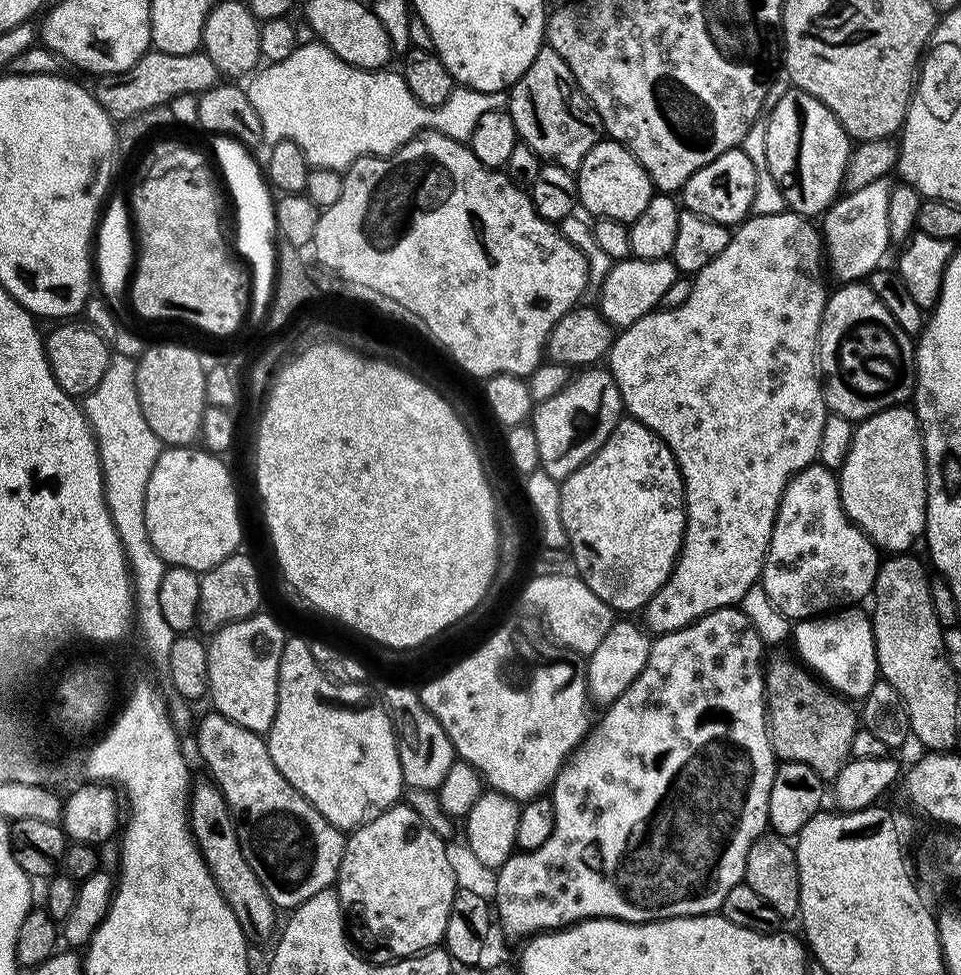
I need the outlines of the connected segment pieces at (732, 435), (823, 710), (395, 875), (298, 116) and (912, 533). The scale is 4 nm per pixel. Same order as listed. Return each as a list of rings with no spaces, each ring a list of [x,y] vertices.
[[[785,210],[783,212],[760,215],[749,215],[748,219],[743,221],[731,233],[731,240],[724,250],[717,257],[714,257],[708,265],[702,266],[699,272],[695,273],[694,279],[692,280],[692,289],[690,290],[690,298],[686,298],[686,302],[682,302],[682,306],[677,308],[665,308],[663,310],[653,310],[647,312],[642,318],[638,318],[638,322],[634,322],[630,327],[623,329],[615,337],[612,343],[612,348],[609,349],[606,355],[606,367],[611,372],[614,382],[618,386],[620,391],[620,397],[624,403],[624,412],[629,417],[638,422],[642,422],[642,426],[647,428],[655,434],[663,444],[669,448],[674,454],[676,459],[676,465],[680,468],[680,477],[684,479],[684,511],[686,513],[686,523],[684,525],[684,541],[680,544],[680,554],[676,562],[675,568],[672,570],[672,575],[668,577],[667,582],[660,588],[656,593],[648,599],[647,604],[642,609],[642,617],[644,616],[644,622],[642,621],[643,627],[652,634],[663,634],[665,632],[676,632],[680,628],[686,627],[688,624],[694,624],[700,617],[710,614],[714,610],[719,608],[730,608],[741,603],[743,596],[758,584],[764,571],[764,559],[768,553],[768,547],[770,546],[770,538],[772,537],[772,531],[774,530],[774,522],[776,521],[776,515],[780,509],[780,503],[782,502],[782,494],[786,490],[786,486],[790,481],[795,478],[801,472],[803,468],[808,468],[814,463],[817,463],[820,455],[820,443],[822,442],[823,424],[826,422],[829,413],[826,411],[826,405],[824,403],[824,390],[822,387],[821,377],[818,375],[818,341],[820,338],[820,323],[822,322],[822,314],[824,313],[824,304],[827,302],[830,292],[829,289],[824,289],[824,272],[825,269],[822,267],[822,236],[816,228],[811,219],[807,216],[799,216],[794,211]]]
[[[783,655],[776,656],[767,661],[764,674],[764,687],[766,689],[766,715],[768,718],[768,731],[772,738],[772,750],[781,761],[796,761],[808,764],[821,778],[835,778],[842,770],[844,764],[850,760],[854,734],[858,730],[858,712],[852,709],[845,697],[835,693],[825,686],[819,679],[814,686],[806,682],[806,686],[794,682],[802,682],[796,674],[792,676],[792,667],[788,666],[788,658]]]
[[[397,802],[391,808],[385,808],[379,814],[373,815],[371,819],[360,825],[347,837],[344,846],[344,858],[340,861],[340,871],[338,873],[338,895],[340,897],[341,905],[345,909],[348,908],[357,916],[358,919],[363,920],[365,928],[374,936],[385,942],[389,957],[392,958],[411,958],[425,950],[431,950],[441,943],[444,939],[444,932],[447,930],[448,916],[452,912],[452,900],[455,899],[458,885],[456,882],[455,871],[446,856],[445,839],[441,839],[439,834],[419,816],[412,808],[407,808],[404,802]]]
[[[301,43],[294,54],[290,54],[290,58],[261,67],[247,81],[249,84],[246,84],[246,91],[250,106],[254,106],[262,122],[263,139],[268,140],[269,145],[280,140],[294,141],[304,151],[309,165],[318,168],[346,170],[360,156],[388,156],[425,130],[445,133],[455,140],[469,141],[473,127],[478,124],[482,115],[494,109],[503,111],[509,104],[510,94],[506,90],[482,92],[456,86],[442,105],[431,108],[416,100],[403,75],[396,73],[395,76],[391,70],[368,71],[356,68],[340,60],[324,43],[313,43]]]
[[[908,406],[887,408],[855,425],[852,444],[844,464],[838,469],[842,506],[852,523],[868,535],[877,549],[888,554],[904,554],[916,539],[923,537],[928,523],[928,470],[924,466],[924,438],[915,411]]]

